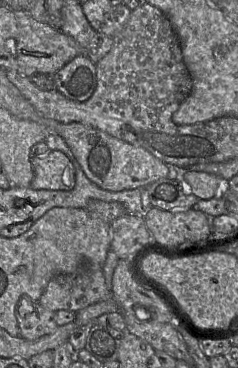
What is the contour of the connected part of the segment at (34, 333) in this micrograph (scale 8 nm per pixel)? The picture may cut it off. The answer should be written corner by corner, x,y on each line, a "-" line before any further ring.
21,297
18,302
18,324
20,337
25,340
36,340
59,327
55,312
29,297

